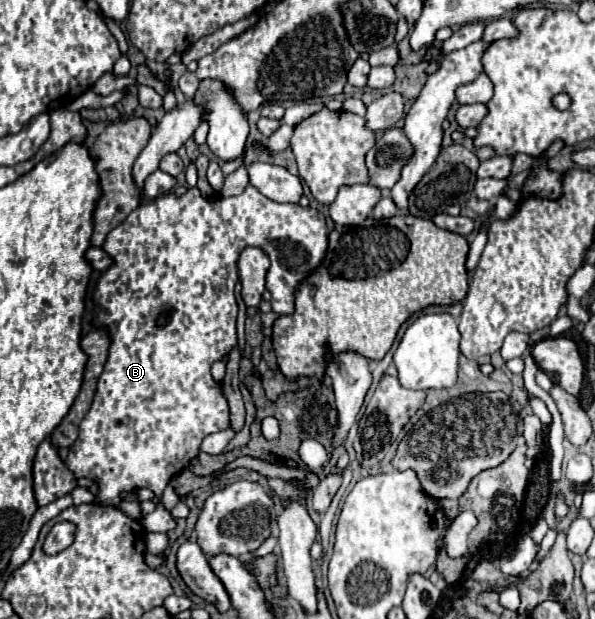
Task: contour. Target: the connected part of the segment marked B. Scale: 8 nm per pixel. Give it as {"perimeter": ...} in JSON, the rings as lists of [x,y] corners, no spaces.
{"perimeter":[[[248,185],[240,195],[228,197],[228,199],[222,199],[222,197],[204,199],[198,189],[188,189],[186,195],[182,195],[182,197],[176,197],[174,193],[166,193],[148,203],[142,203],[134,213],[128,215],[128,219],[122,225],[118,225],[114,231],[110,231],[102,249],[106,249],[106,253],[114,259],[114,265],[102,273],[96,293],[94,293],[96,311],[98,311],[96,323],[110,333],[110,341],[112,341],[110,355],[104,365],[104,373],[98,379],[94,403],[92,403],[88,415],[82,419],[80,435],[78,435],[76,443],[70,447],[70,453],[66,457],[66,465],[68,465],[68,469],[72,469],[72,473],[76,477],[88,477],[88,479],[96,479],[100,483],[100,491],[96,495],[98,503],[118,505],[120,491],[130,491],[130,489],[140,489],[140,487],[150,487],[156,495],[160,495],[164,491],[164,487],[168,485],[168,481],[172,479],[172,475],[176,475],[178,471],[188,467],[188,463],[200,453],[200,443],[206,435],[230,429],[228,401],[224,397],[222,385],[218,381],[214,381],[214,377],[210,375],[210,367],[212,367],[212,361],[222,359],[236,345],[236,313],[238,313],[238,309],[234,309],[234,277],[238,277],[238,257],[244,251],[244,245],[262,247],[264,253],[270,257],[272,265],[268,271],[268,291],[272,293],[272,301],[270,301],[272,311],[276,315],[290,315],[290,313],[294,313],[294,293],[296,293],[298,285],[302,285],[302,281],[306,277],[310,277],[310,273],[314,269],[318,269],[318,265],[322,263],[322,257],[326,257],[326,245],[328,245],[326,237],[328,237],[326,219],[318,209],[270,201],[252,185]]]}

